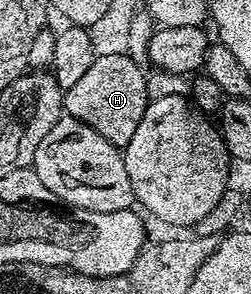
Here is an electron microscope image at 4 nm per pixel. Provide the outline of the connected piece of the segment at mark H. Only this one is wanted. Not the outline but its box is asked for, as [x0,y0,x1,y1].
[64,54,150,145]

